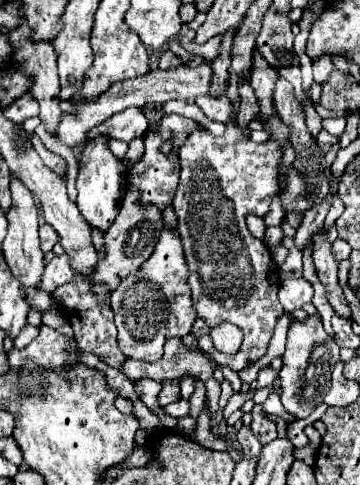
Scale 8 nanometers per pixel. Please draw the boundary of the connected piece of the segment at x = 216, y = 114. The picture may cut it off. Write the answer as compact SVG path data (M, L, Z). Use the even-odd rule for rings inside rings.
M202 96L202 98L196 98L196 104L200 106L200 110L202 110L210 120L216 120L216 122L222 122L222 124L232 122L234 104L232 104L226 96L224 96L224 98Z

